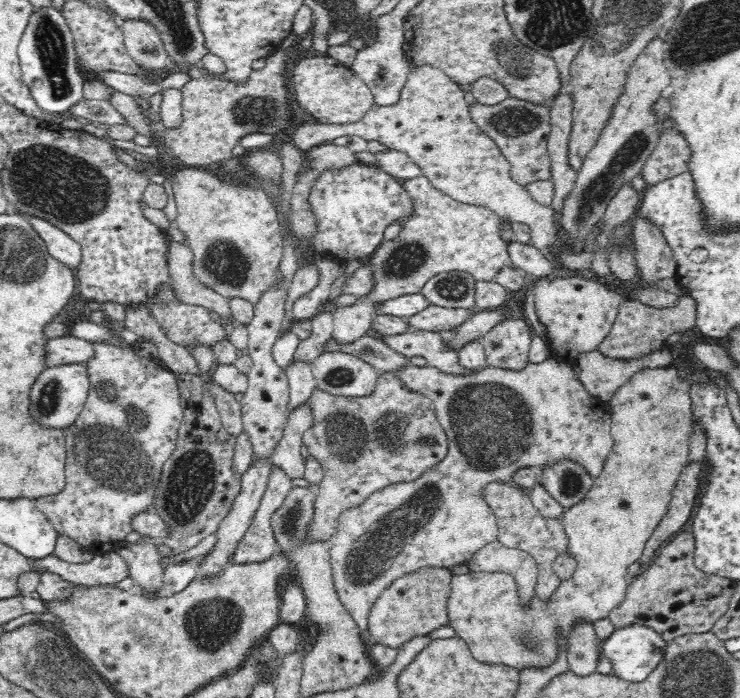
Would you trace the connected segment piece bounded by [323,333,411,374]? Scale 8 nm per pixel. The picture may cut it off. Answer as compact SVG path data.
M371 333L344 344L330 337L323 350L325 352L342 351L360 357L376 368L380 374L394 373L399 368L411 365L408 357L392 350L382 339Z

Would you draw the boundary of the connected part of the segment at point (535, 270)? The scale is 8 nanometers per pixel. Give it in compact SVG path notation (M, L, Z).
M512 240L508 242L508 254L517 270L533 278L548 276L554 272L556 263L532 244L522 244Z

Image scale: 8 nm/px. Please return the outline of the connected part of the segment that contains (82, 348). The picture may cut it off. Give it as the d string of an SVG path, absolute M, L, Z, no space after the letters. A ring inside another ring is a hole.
M70 335L48 339L45 344L45 366L84 363L94 356L93 343Z

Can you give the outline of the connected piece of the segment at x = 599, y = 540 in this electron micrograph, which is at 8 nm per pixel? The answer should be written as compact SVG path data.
M676 367L645 368L632 374L606 403L610 405L613 448L588 494L578 504L564 509L562 524L568 541L566 552L576 559L577 566L568 580L560 581L548 600L534 596L528 604L521 604L517 584L505 572L470 571L451 576L448 620L455 636L465 640L476 660L505 664L518 670L545 667L556 658L558 637L564 639L566 649L571 628L576 623L594 624L595 620L608 617L610 611L624 600L630 581L626 570L642 558L645 545L668 510L681 472L689 464L690 440L696 431L689 387L688 381L678 378Z

